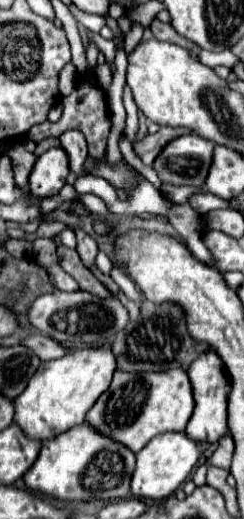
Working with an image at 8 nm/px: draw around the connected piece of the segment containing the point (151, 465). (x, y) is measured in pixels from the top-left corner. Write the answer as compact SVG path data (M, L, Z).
M184 433L178 435L158 435L154 437L138 455L136 455L136 469L132 473L130 491L136 499L150 499L150 501L162 501L170 497L188 477L192 467L198 463L200 447L186 439Z

